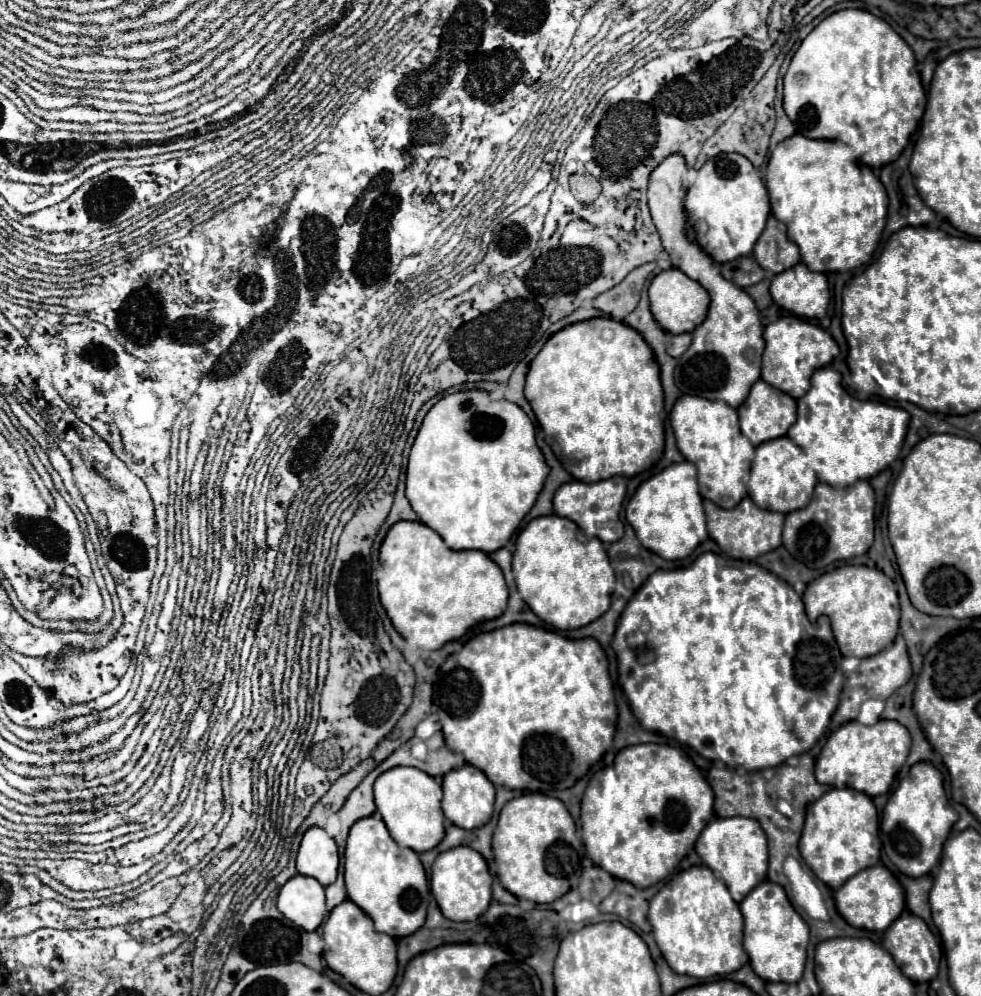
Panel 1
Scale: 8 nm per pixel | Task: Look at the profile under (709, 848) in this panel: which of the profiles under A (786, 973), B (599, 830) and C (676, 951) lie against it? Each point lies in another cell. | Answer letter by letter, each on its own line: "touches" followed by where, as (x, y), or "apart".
A: touches (752, 889)
B: touches (701, 832)
C: touches (721, 881)

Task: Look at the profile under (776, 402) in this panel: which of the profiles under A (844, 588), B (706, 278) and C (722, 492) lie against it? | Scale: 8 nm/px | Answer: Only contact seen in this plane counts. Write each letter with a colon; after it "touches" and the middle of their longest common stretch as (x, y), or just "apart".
A: apart
B: touches (748, 393)
C: touches (740, 430)

